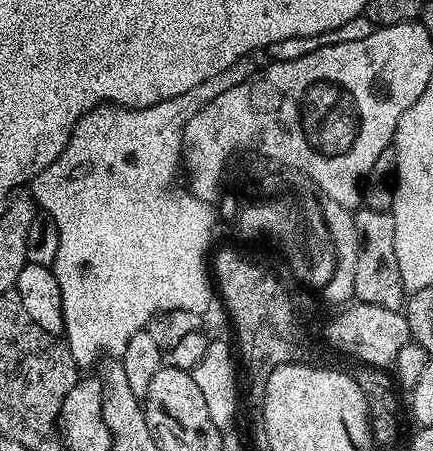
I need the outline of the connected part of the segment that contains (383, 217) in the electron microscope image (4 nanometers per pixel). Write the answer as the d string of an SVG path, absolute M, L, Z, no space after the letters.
M359 208L354 213L358 254L356 255L356 283L354 297L361 304L401 310L408 297L402 286L400 263L396 263L396 223L393 212Z

